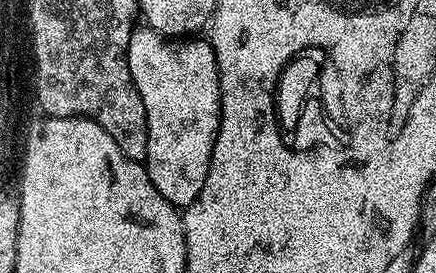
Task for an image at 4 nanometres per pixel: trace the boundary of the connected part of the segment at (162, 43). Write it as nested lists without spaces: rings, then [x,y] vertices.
[[[136,27],[131,33],[129,47],[127,48],[129,75],[137,87],[137,95],[141,95],[141,103],[145,103],[145,123],[147,124],[147,160],[145,164],[147,166],[147,174],[153,183],[153,187],[157,187],[157,191],[161,191],[161,195],[165,199],[169,199],[169,203],[176,207],[189,206],[195,202],[197,195],[201,195],[201,187],[205,187],[205,175],[209,175],[209,163],[213,155],[213,143],[219,130],[219,72],[217,71],[215,52],[211,50],[210,40],[193,40],[197,39],[168,39],[155,29]]]

